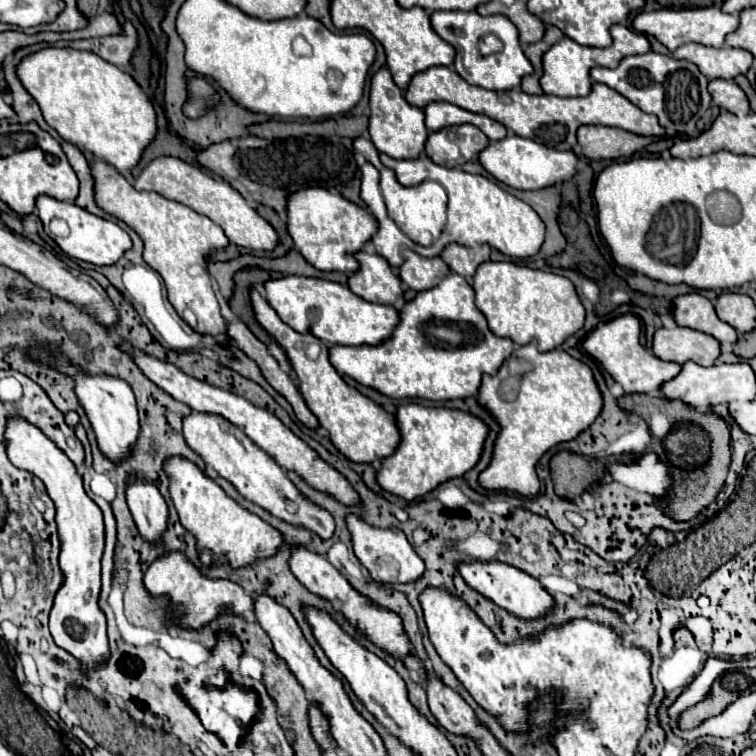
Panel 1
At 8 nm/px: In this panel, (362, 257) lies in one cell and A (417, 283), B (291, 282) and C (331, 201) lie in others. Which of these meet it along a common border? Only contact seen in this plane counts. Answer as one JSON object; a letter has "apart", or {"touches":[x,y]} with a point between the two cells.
{"A":{"touches":[400,279]},"B":{"touches":[365,299]},"C":{"touches":[356,260]}}

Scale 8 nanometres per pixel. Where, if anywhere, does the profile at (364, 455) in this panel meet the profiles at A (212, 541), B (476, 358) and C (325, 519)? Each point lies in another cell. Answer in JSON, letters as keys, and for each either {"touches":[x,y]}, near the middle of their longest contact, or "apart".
{"A":"apart","B":{"touches":[331,363]},"C":"apart"}

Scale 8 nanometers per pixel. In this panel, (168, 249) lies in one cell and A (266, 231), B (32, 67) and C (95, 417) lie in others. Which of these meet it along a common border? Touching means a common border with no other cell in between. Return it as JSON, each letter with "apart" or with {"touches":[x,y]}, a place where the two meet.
{"A":{"touches":[184,205]},"B":{"touches":[113,166]},"C":"apart"}

